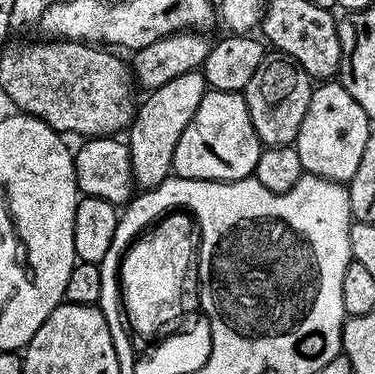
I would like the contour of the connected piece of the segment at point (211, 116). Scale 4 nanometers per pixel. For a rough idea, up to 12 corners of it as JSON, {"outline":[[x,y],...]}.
{"outline":[[208,89],[172,172],[243,181],[261,148],[243,93]]}

